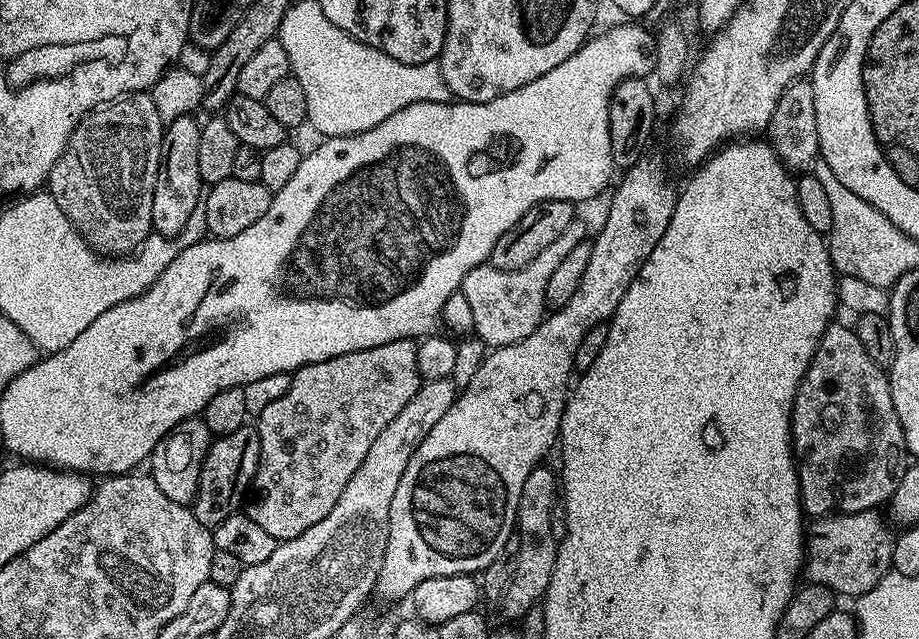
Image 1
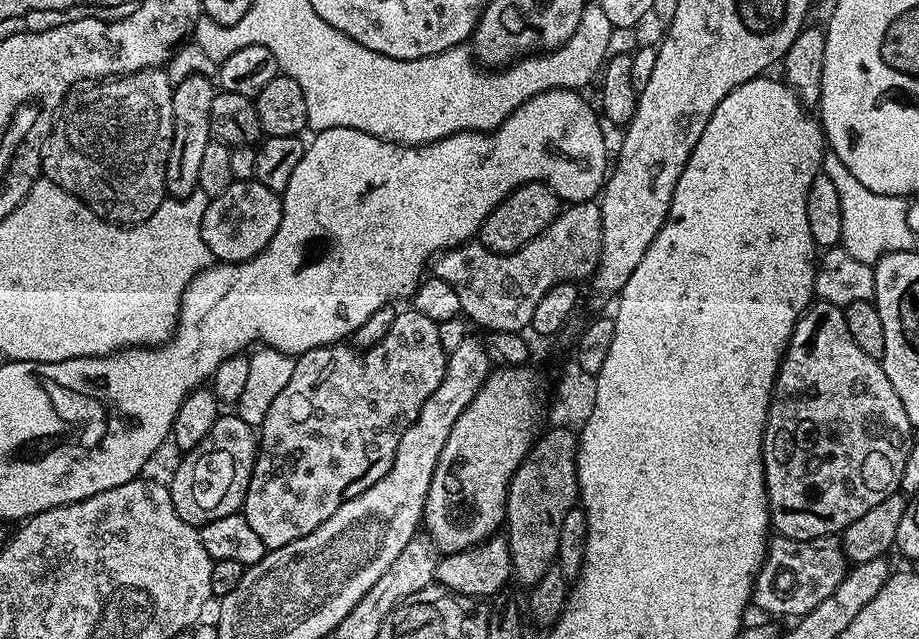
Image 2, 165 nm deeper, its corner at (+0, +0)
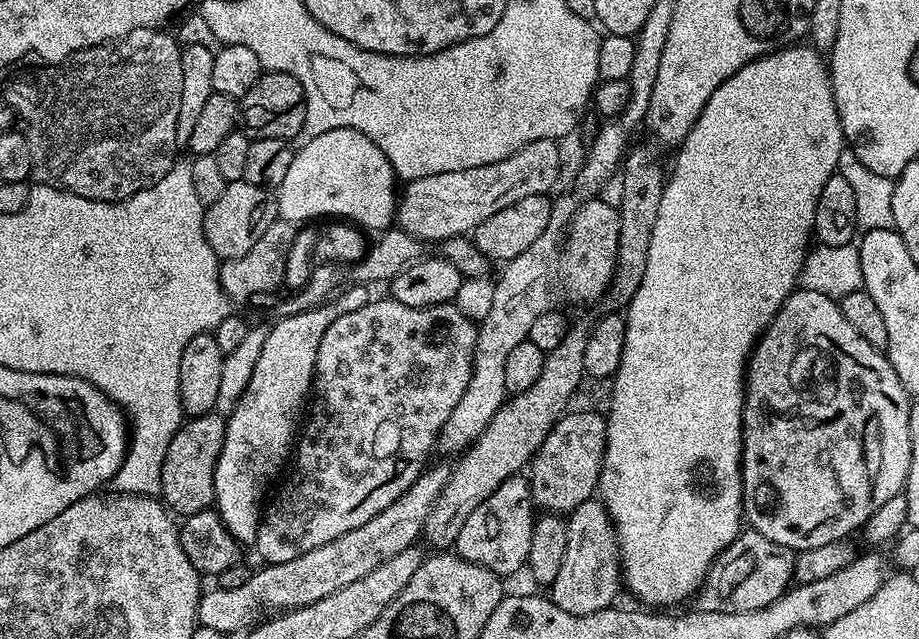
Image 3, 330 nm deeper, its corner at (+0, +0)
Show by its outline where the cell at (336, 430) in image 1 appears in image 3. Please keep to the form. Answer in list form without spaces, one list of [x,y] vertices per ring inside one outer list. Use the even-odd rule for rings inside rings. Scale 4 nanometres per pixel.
[[[385,298],[385,300],[369,299],[366,306],[358,310],[350,310],[350,314],[342,314],[334,322],[330,322],[330,330],[322,334],[322,342],[318,342],[318,358],[316,359],[316,375],[312,381],[314,395],[310,400],[310,411],[307,413],[308,425],[303,425],[298,436],[298,443],[294,448],[294,459],[291,461],[292,473],[283,477],[284,485],[267,501],[263,509],[254,551],[264,559],[265,565],[290,562],[302,554],[310,554],[310,550],[318,550],[318,546],[326,546],[326,542],[334,542],[334,538],[342,538],[350,530],[358,530],[362,522],[370,522],[374,514],[386,510],[390,502],[398,499],[429,463],[428,455],[432,448],[437,447],[442,426],[446,426],[446,418],[454,414],[454,406],[458,406],[458,398],[466,394],[466,386],[470,382],[474,350],[476,349],[477,321],[466,318],[462,310],[456,308],[455,303],[426,306],[425,308],[411,308],[402,306],[402,302]]]

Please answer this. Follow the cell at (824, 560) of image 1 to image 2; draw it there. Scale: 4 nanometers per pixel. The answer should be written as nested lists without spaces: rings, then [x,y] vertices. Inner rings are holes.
[[[776,534],[769,539],[768,553],[752,587],[751,603],[772,616],[808,616],[814,606],[830,598],[848,573],[850,561],[844,556],[843,543],[836,536],[809,540],[786,540]]]

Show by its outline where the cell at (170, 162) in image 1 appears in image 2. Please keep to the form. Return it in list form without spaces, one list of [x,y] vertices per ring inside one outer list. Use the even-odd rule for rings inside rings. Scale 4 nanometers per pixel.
[[[194,75],[183,78],[174,85],[174,134],[170,154],[166,162],[165,193],[169,197],[189,196],[199,189],[198,170],[202,162],[202,153],[206,151],[209,140],[213,139],[210,130],[210,102],[216,97],[217,89],[212,88],[213,81],[209,77]]]

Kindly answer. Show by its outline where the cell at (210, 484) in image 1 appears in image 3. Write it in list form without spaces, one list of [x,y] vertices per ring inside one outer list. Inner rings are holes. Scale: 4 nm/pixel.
[[[213,410],[205,416],[185,419],[174,434],[174,438],[170,438],[170,446],[162,462],[159,495],[177,517],[193,516],[213,507],[216,499],[214,492],[216,463],[224,445],[225,434],[225,417]]]

